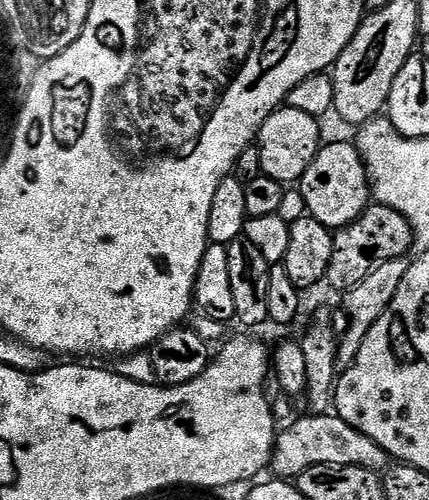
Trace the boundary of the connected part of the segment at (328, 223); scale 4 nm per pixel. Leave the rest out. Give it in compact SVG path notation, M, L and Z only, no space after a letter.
M351 141L321 145L310 168L306 168L306 172L300 178L298 189L305 197L305 208L310 217L333 232L358 220L358 216L362 216L368 209L372 198L368 169L364 167L359 150Z

